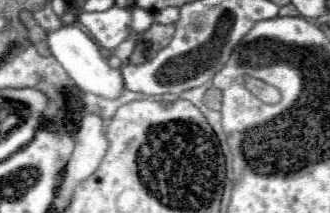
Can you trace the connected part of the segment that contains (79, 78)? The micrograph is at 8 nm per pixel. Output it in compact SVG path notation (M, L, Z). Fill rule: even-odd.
M63 25L55 31L47 31L47 45L51 49L51 55L59 61L59 65L65 69L65 73L73 79L73 83L85 91L85 93L95 93L99 97L119 97L125 87L121 81L119 69L111 69L103 53L99 51L99 45L79 27L79 25Z

